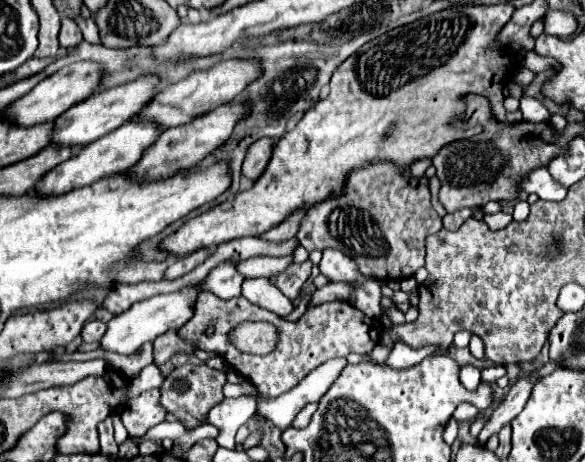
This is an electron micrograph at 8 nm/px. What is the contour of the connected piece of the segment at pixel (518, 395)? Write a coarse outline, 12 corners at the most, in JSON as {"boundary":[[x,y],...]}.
{"boundary":[[532,372],[510,386],[506,400],[492,412],[476,446],[510,424],[528,402],[534,386]]}

